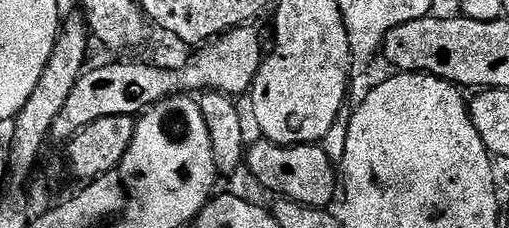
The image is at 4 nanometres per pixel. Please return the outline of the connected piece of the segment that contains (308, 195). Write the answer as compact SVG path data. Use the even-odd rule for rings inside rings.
M262 139L248 146L245 160L256 181L276 196L298 202L311 209L326 208L335 195L339 185L334 162L326 155L320 144L312 145L277 145L273 141Z

